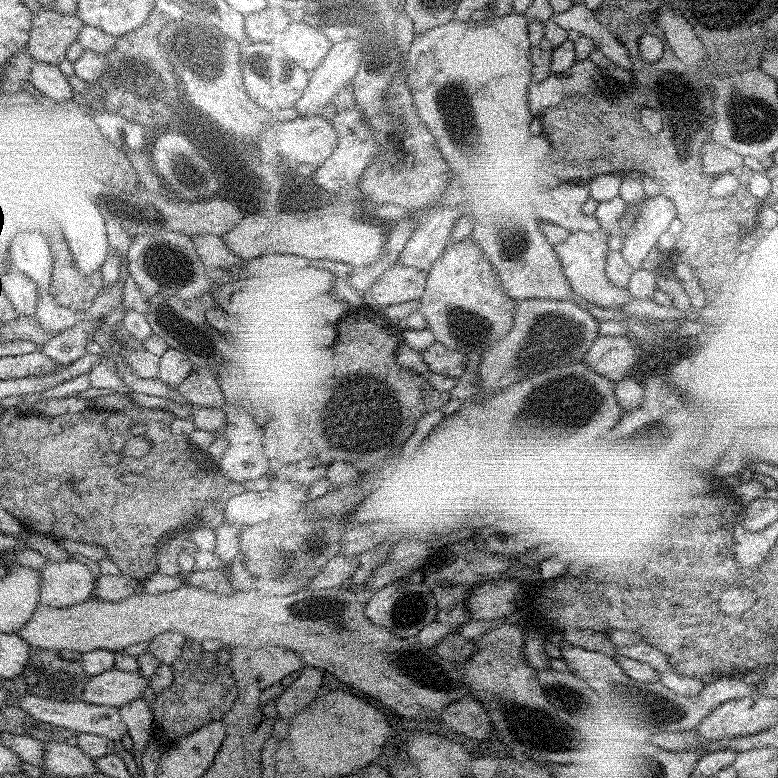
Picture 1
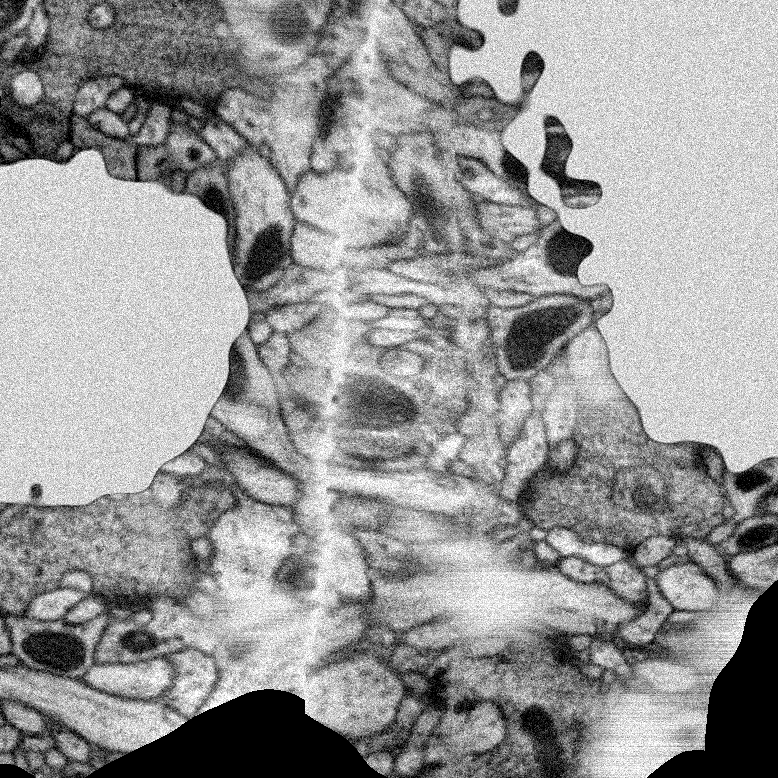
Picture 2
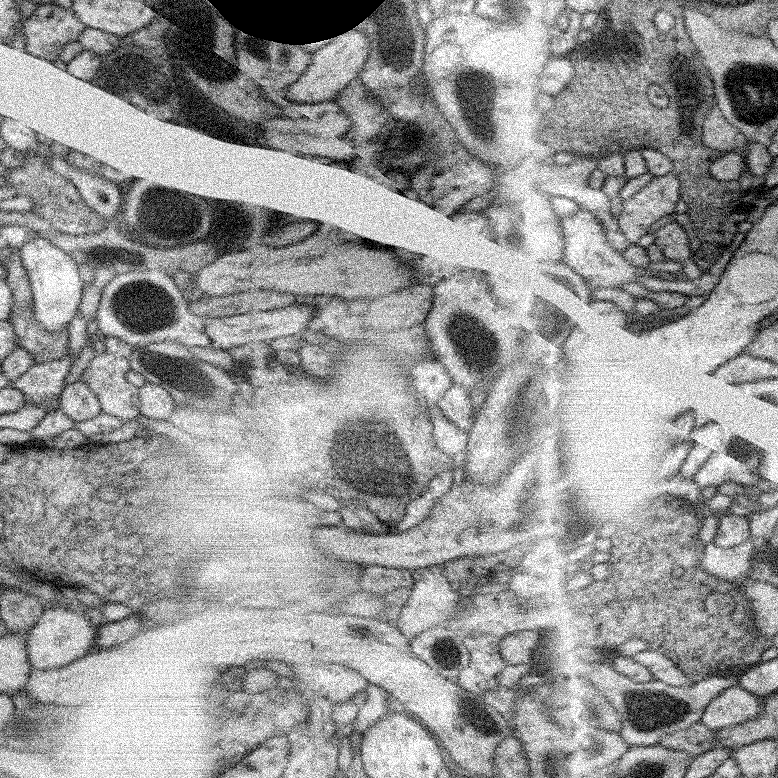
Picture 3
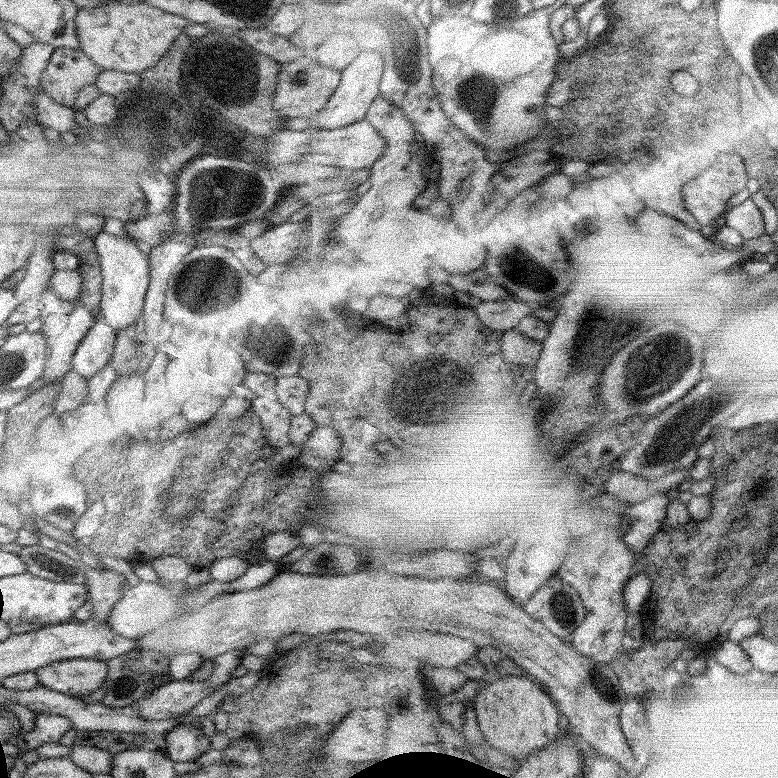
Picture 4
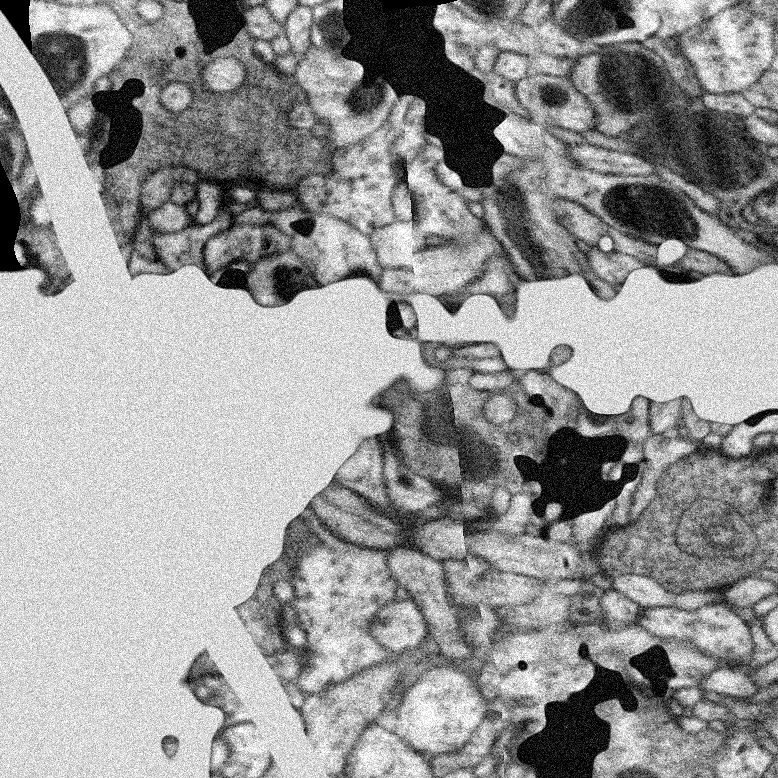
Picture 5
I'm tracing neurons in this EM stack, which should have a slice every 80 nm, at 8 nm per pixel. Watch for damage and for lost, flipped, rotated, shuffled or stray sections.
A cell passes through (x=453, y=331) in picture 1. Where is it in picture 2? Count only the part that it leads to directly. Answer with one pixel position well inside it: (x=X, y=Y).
(x=262, y=225)

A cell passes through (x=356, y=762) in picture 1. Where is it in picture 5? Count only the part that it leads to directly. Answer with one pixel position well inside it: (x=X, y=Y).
(x=437, y=711)

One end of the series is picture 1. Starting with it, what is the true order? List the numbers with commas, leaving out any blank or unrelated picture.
1, 3, 4, 2, 5

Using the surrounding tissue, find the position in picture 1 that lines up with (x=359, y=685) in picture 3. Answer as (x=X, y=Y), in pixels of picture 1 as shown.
(x=292, y=665)

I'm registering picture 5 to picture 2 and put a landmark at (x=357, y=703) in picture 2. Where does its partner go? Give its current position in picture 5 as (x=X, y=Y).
(x=439, y=726)

